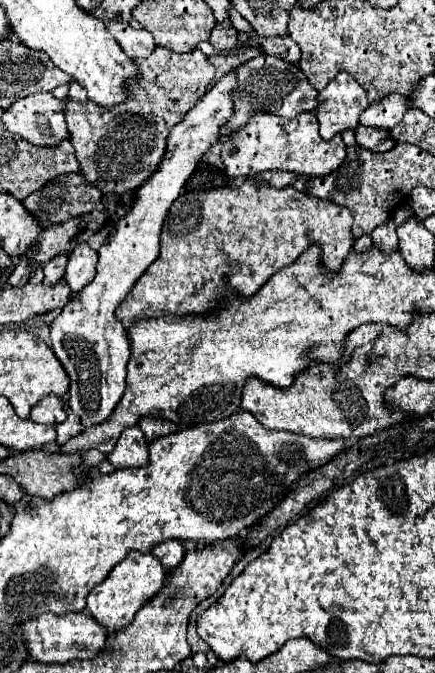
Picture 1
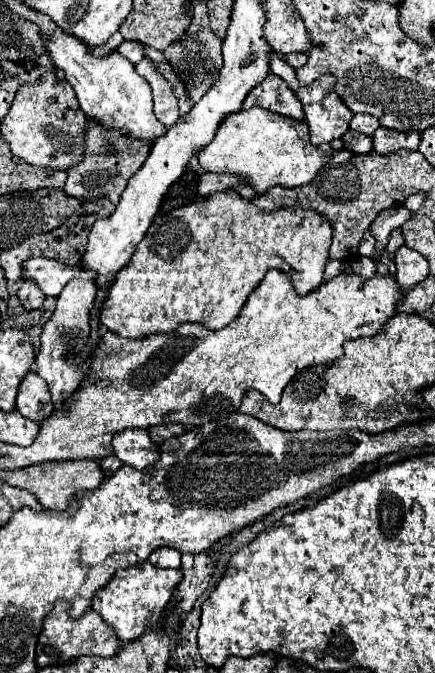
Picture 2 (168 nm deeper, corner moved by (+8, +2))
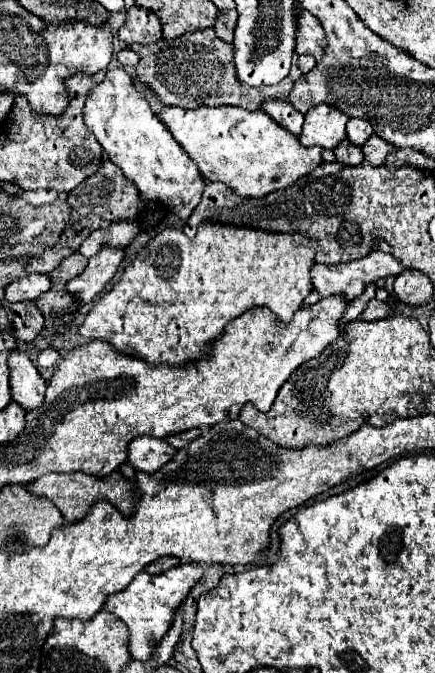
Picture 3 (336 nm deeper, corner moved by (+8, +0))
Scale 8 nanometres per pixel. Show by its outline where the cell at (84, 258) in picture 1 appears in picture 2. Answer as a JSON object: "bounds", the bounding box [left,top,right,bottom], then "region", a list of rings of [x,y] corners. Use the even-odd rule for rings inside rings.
{"bounds":[24,257,86,297],"region":[[[34,257],[24,265],[24,279],[34,279],[48,297],[58,297],[66,283],[86,271],[82,265],[66,265],[60,259]]]}

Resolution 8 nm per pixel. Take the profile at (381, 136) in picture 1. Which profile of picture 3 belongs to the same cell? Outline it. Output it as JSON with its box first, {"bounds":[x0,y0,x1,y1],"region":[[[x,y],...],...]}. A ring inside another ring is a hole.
{"bounds":[334,139,364,167],"region":[[[344,139],[336,149],[334,149],[334,155],[336,155],[336,161],[342,163],[342,165],[348,165],[348,167],[356,167],[364,161],[362,157],[362,149],[356,147],[356,145],[350,145],[348,139]]]}

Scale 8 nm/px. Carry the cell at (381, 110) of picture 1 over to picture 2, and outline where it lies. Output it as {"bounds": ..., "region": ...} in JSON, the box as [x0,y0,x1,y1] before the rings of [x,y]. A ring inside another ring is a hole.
{"bounds":[350,113,380,135],"region":[[[358,113],[350,121],[350,129],[352,131],[366,133],[366,135],[372,135],[378,127],[380,127],[380,121],[376,117],[372,117],[372,115],[366,115],[366,113]]]}

